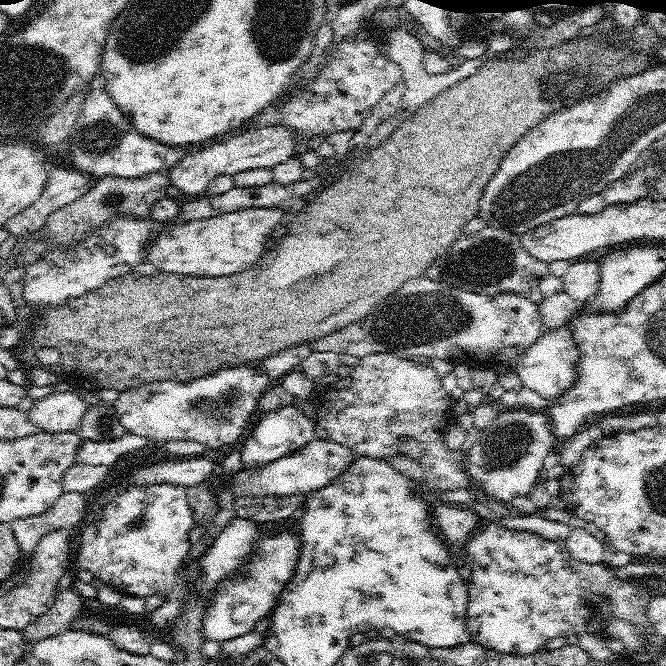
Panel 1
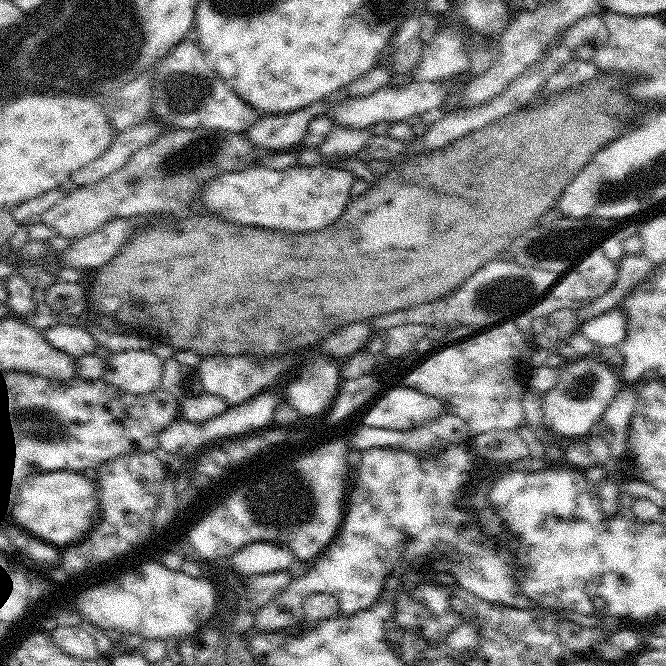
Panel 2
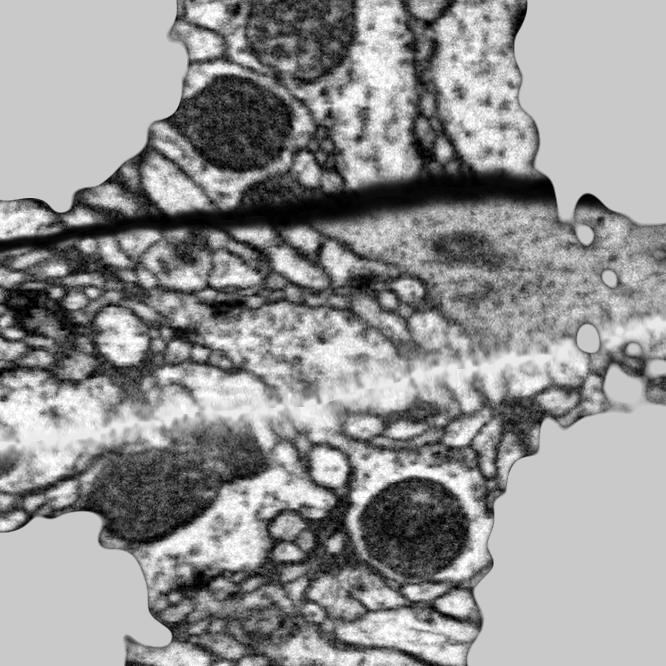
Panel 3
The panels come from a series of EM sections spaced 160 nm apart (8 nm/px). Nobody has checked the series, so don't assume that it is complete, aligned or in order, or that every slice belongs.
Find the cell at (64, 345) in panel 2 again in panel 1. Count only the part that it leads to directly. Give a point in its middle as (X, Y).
(0, 394)

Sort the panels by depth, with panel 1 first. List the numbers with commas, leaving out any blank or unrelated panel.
1, 2, 3

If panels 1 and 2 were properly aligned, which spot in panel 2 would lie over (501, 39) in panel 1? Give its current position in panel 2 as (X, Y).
(616, 30)

